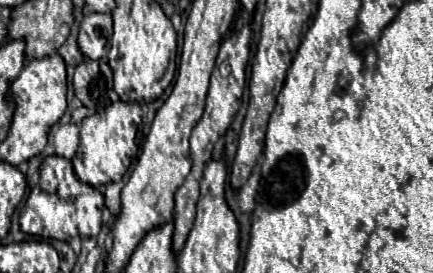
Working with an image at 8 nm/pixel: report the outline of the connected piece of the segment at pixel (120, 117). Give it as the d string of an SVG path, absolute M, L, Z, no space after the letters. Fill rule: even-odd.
M112 103L110 107L86 117L80 127L80 147L72 157L76 177L92 187L118 183L138 155L142 141L142 119L138 103Z

